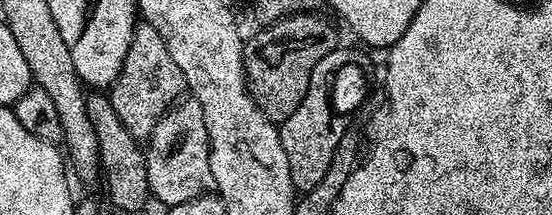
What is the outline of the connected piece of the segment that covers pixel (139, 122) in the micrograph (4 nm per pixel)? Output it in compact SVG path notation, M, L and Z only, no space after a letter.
M140 21L133 32L125 64L121 64L117 80L109 87L113 110L117 112L117 116L121 116L121 124L125 124L132 138L150 139L159 121L184 94L185 83L181 68L177 68L173 56L169 56L169 48L165 40L161 40L161 32L157 32L157 28L153 28L148 22Z

